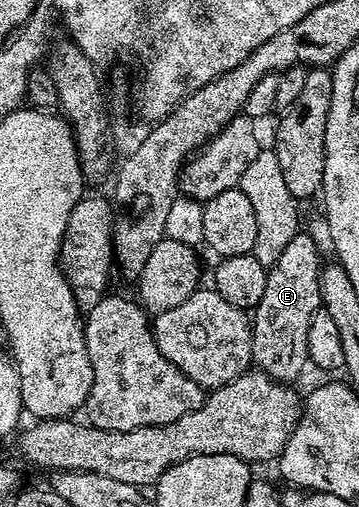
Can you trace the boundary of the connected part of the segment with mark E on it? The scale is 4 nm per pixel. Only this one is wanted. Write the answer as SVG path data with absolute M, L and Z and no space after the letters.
M306 232L295 235L277 262L268 267L264 297L251 312L251 359L254 367L270 380L294 385L303 367L308 367L309 322L313 322L313 314L320 311L323 303L320 271L319 248Z

